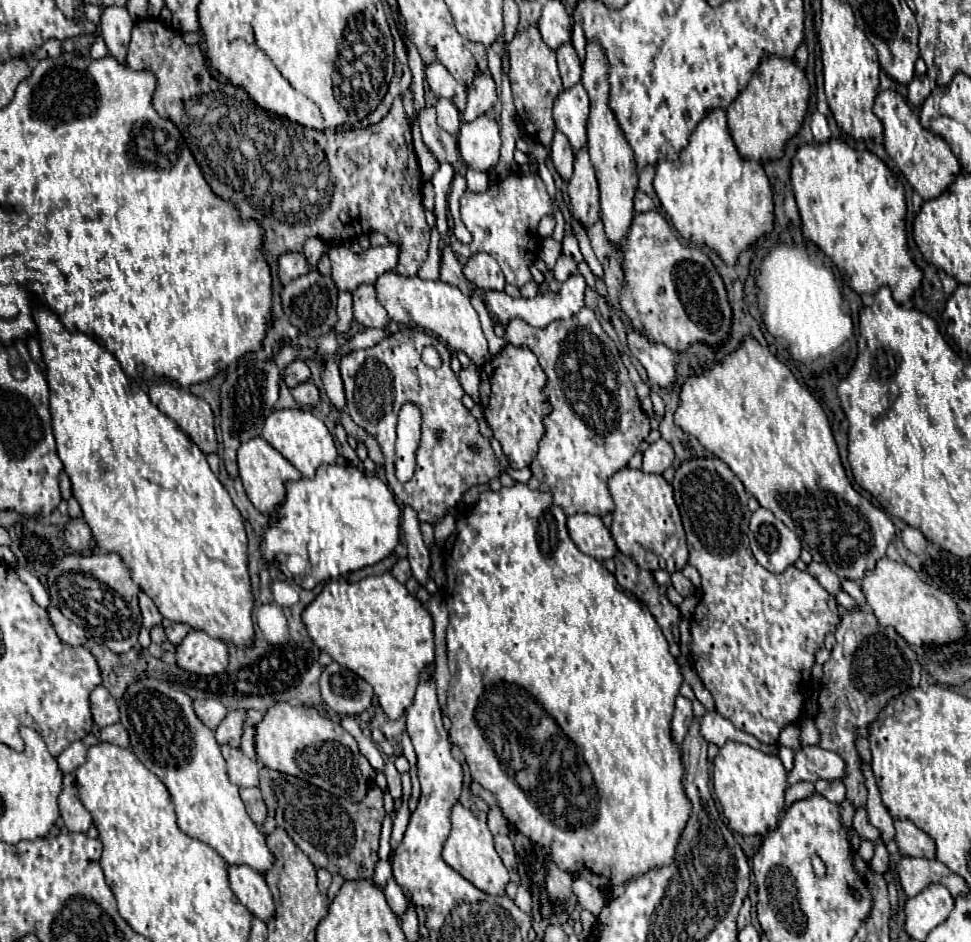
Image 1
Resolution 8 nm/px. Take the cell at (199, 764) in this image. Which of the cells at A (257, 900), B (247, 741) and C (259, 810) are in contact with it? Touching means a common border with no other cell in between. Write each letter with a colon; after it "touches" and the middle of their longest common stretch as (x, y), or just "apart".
A: touches (247, 866)
B: apart
C: touches (247, 811)

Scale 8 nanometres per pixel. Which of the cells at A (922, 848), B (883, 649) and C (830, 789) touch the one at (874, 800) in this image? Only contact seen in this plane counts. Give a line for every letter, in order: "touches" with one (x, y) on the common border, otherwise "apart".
A: touches (894, 829)
B: touches (864, 783)
C: apart

